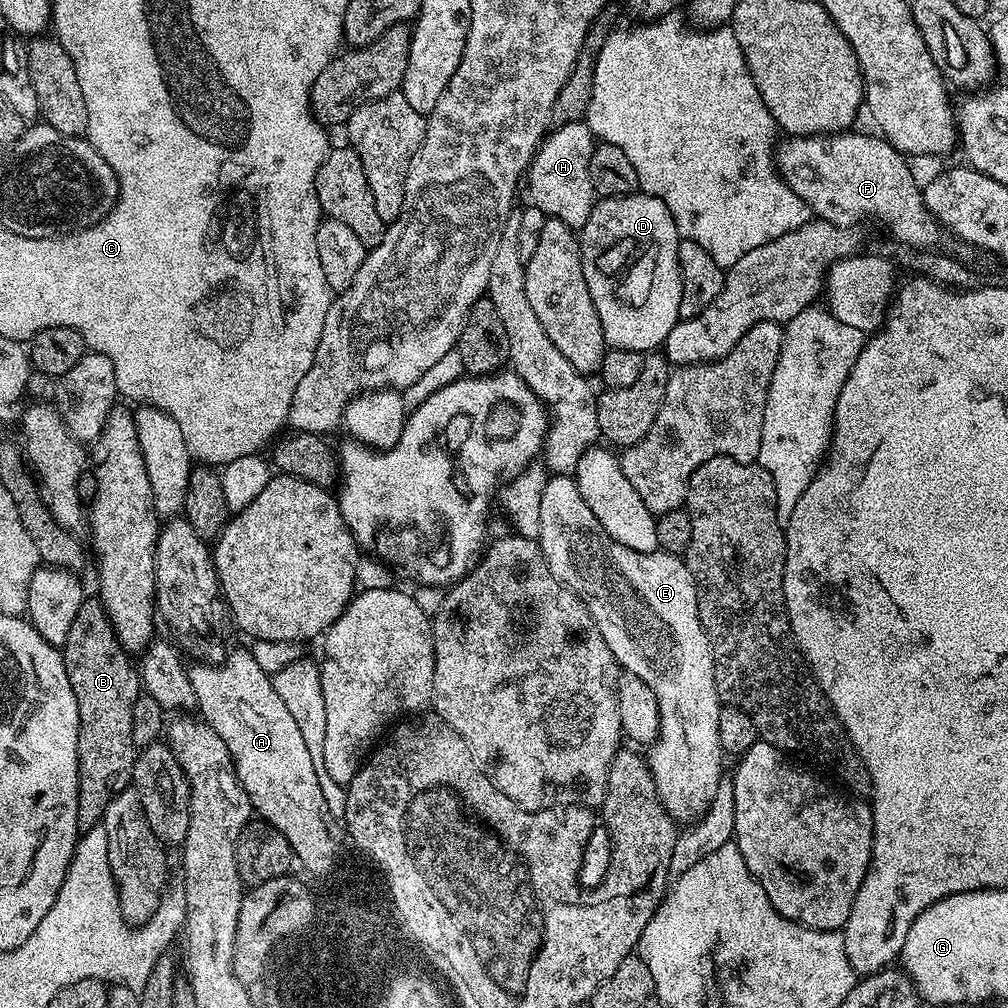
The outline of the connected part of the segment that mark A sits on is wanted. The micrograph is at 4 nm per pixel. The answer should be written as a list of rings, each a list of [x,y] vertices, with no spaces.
[[[247,647],[237,652],[229,651],[219,662],[196,662],[193,665],[188,668],[188,677],[194,686],[196,708],[204,723],[211,726],[222,742],[226,742],[226,750],[230,750],[230,758],[236,767],[236,777],[251,798],[253,809],[265,823],[294,842],[304,858],[304,864],[308,864],[312,871],[324,872],[330,864],[330,850],[336,850],[339,846],[335,839],[340,835],[340,830],[336,828],[336,818],[330,814],[317,775],[314,774],[314,762],[310,762],[310,750],[306,750],[306,742],[298,731],[298,722],[294,722],[290,710],[286,710],[286,702],[278,698],[271,675],[258,666]]]

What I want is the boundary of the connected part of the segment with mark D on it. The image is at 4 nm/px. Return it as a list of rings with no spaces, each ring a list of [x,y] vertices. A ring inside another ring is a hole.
[[[643,190],[628,196],[606,196],[597,199],[586,226],[579,229],[580,257],[584,281],[601,319],[608,348],[634,350],[645,354],[659,349],[664,339],[680,320],[682,278],[678,266],[678,246],[682,239],[676,229],[676,219],[666,210],[662,198]]]

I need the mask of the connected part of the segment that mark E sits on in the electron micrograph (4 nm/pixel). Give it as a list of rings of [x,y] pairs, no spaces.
[[[552,474],[548,476],[548,484],[545,486],[544,493],[542,494],[542,522],[540,523],[540,538],[538,543],[548,558],[548,565],[554,574],[554,578],[558,578],[558,582],[562,582],[567,588],[571,588],[572,591],[583,600],[585,606],[588,607],[588,613],[594,618],[594,622],[598,626],[598,630],[602,634],[606,646],[612,651],[613,661],[615,661],[617,665],[620,663],[621,666],[624,667],[623,671],[627,673],[627,675],[634,676],[641,684],[650,686],[650,690],[656,699],[656,709],[660,712],[660,718],[658,721],[658,731],[651,741],[651,743],[653,742],[652,749],[646,752],[646,763],[649,771],[652,772],[652,778],[654,780],[654,786],[656,787],[656,793],[660,799],[660,805],[668,812],[669,819],[680,826],[691,825],[703,817],[705,810],[710,806],[710,802],[714,798],[714,794],[720,785],[720,777],[722,775],[720,756],[722,757],[722,749],[720,747],[720,739],[718,738],[718,714],[722,707],[722,701],[716,692],[716,683],[714,682],[712,648],[708,645],[708,639],[706,638],[704,627],[698,614],[696,581],[692,579],[687,563],[685,563],[679,555],[671,552],[662,552],[659,550],[654,552],[635,552],[626,546],[622,546],[622,542],[614,542],[614,538],[610,538],[610,534],[606,534],[606,530],[602,530],[598,518],[594,518],[594,510],[590,510],[590,506],[586,506],[582,494],[576,488],[575,479],[568,474]]]

